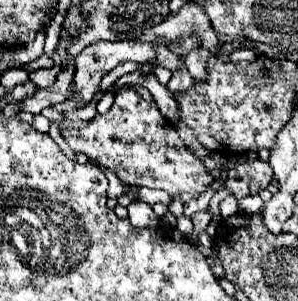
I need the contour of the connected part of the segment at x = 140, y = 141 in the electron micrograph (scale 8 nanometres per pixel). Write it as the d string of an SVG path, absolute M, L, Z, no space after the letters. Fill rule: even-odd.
M131 86L117 88L113 98L115 98L115 102L109 108L109 112L107 114L97 114L91 120L91 124L85 126L83 130L63 130L63 138L67 140L67 144L75 152L83 152L89 160L95 160L99 166L113 170L125 184L161 188L161 190L167 190L171 196L179 196L183 192L191 192L193 196L197 196L199 192L203 192L213 182L213 178L207 174L203 162L199 158L195 158L193 152L181 142L177 130L159 112L159 108L153 100L147 102Z

